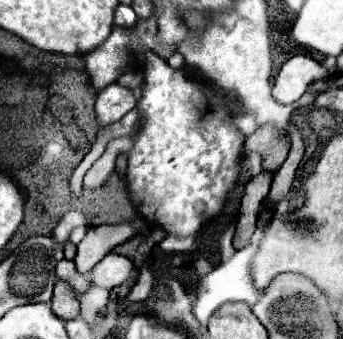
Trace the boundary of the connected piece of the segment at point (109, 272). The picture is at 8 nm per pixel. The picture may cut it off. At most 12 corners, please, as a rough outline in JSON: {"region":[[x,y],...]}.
{"region":[[110,252],[92,268],[92,284],[116,288],[132,272],[126,256]]}

